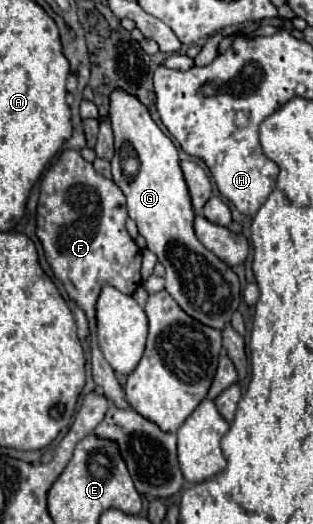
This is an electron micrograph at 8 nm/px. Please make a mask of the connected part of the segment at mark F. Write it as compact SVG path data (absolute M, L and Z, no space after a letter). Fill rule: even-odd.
M65 149L47 169L41 181L41 197L37 205L37 237L43 245L45 257L53 269L53 275L63 283L67 295L85 311L91 327L91 363L93 379L103 395L119 409L127 409L123 387L119 385L115 371L103 359L99 345L95 343L95 301L103 285L113 285L121 293L131 295L141 281L141 251L125 229L127 209L125 195L111 181L99 175L89 161L75 149Z

